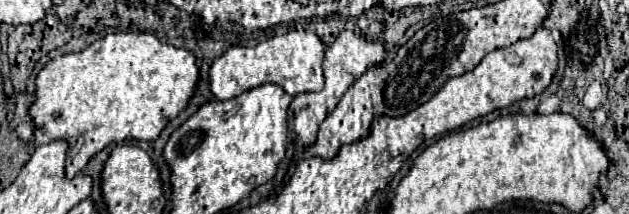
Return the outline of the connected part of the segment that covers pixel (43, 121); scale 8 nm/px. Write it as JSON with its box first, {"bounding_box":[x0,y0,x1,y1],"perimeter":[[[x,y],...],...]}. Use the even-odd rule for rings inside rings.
{"bounding_box":[29,34,199,180],"perimeter":[[[107,34],[103,40],[93,42],[77,54],[63,54],[49,60],[35,78],[35,102],[29,106],[29,116],[35,124],[33,142],[35,146],[49,144],[55,140],[67,142],[65,176],[71,180],[89,162],[93,154],[113,142],[123,140],[155,140],[169,120],[187,106],[193,96],[199,70],[195,56],[189,50],[173,48],[171,44],[159,42],[153,34]]]}

